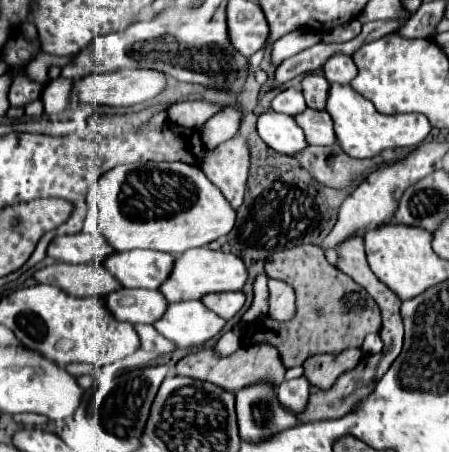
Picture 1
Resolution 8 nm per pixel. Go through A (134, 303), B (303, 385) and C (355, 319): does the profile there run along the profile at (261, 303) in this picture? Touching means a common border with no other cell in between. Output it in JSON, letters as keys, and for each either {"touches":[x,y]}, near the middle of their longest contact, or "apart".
{"A":"apart","B":"apart","C":{"touches":[256,318]}}

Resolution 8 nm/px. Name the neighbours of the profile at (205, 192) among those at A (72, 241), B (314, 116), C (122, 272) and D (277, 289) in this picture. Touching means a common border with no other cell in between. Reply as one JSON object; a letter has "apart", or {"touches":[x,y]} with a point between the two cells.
{"A":{"touches":[109,245]},"B":"apart","C":{"touches":[163,251]},"D":"apart"}

